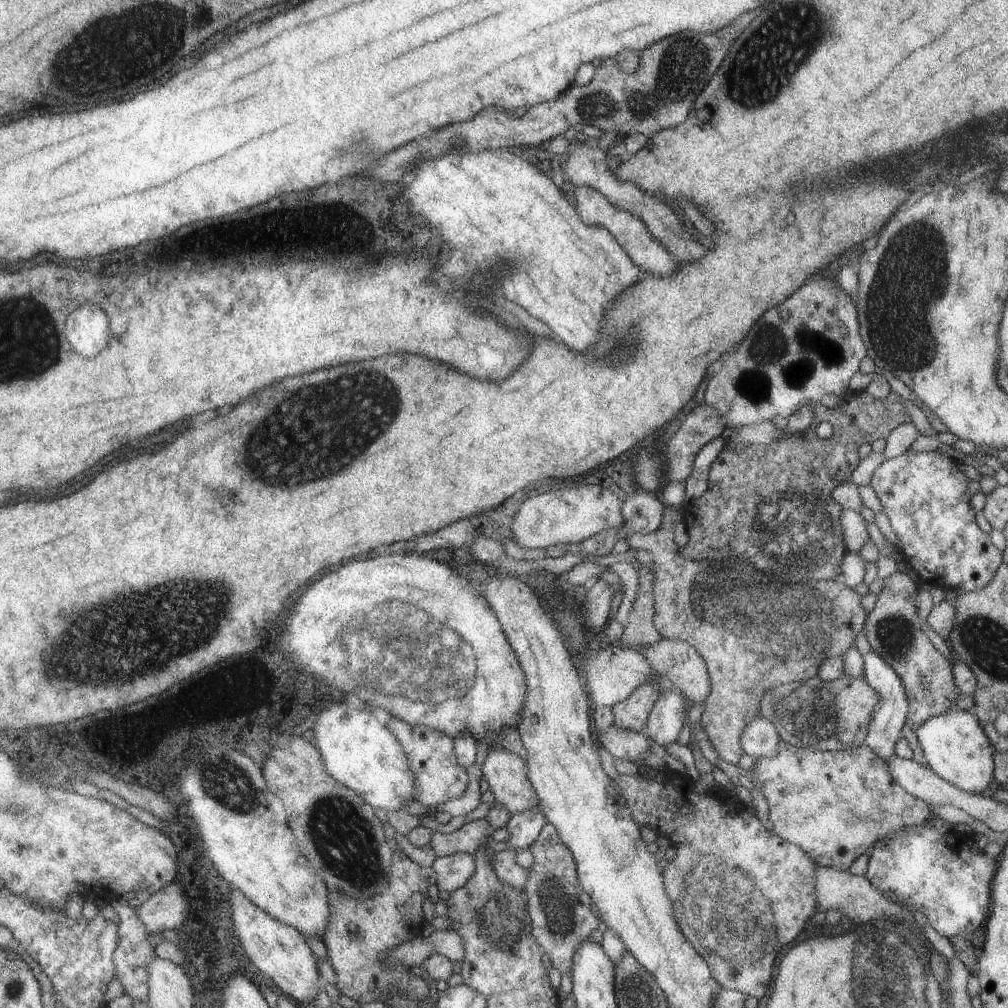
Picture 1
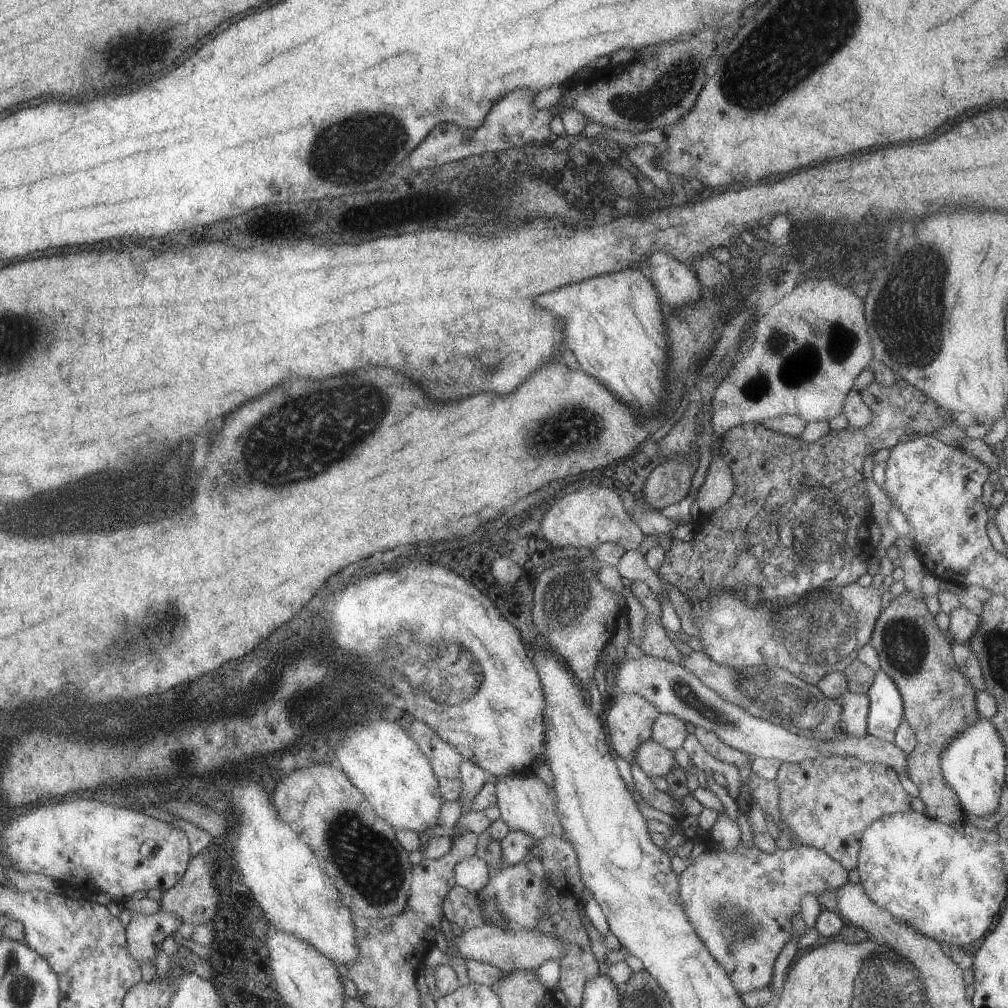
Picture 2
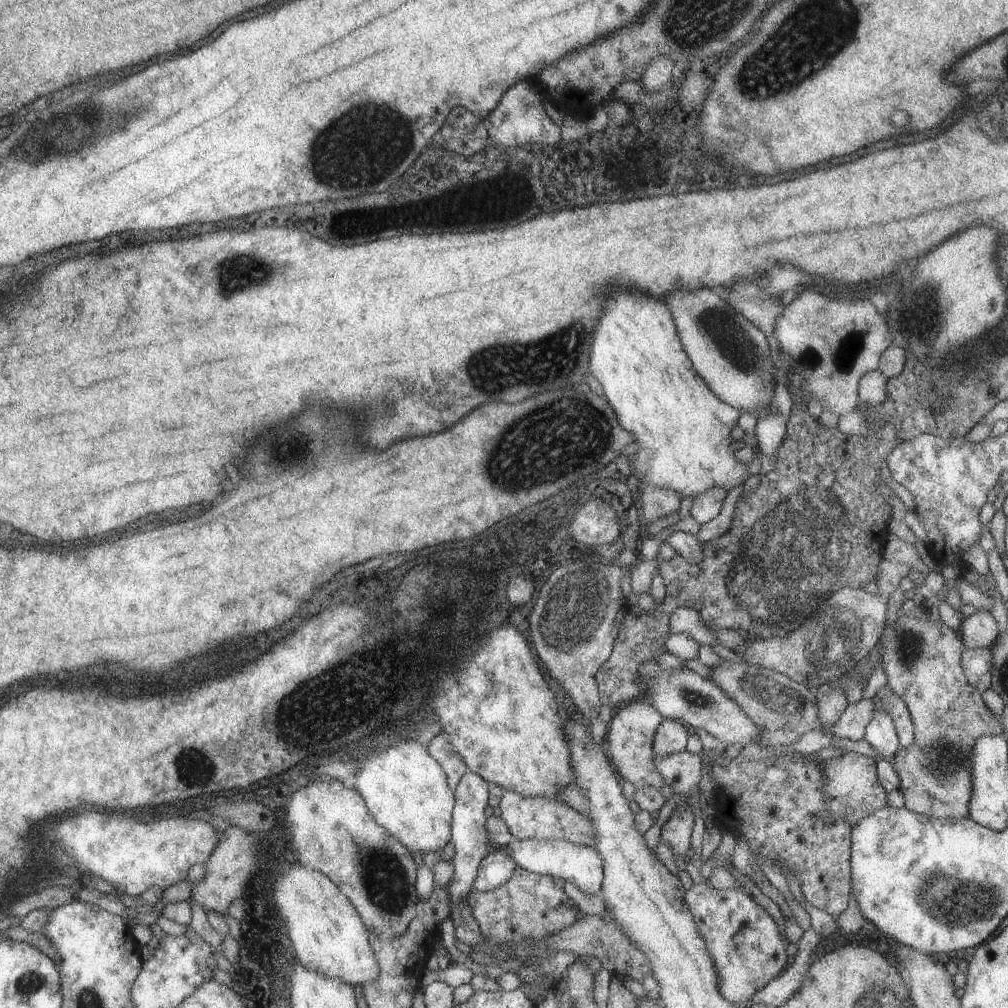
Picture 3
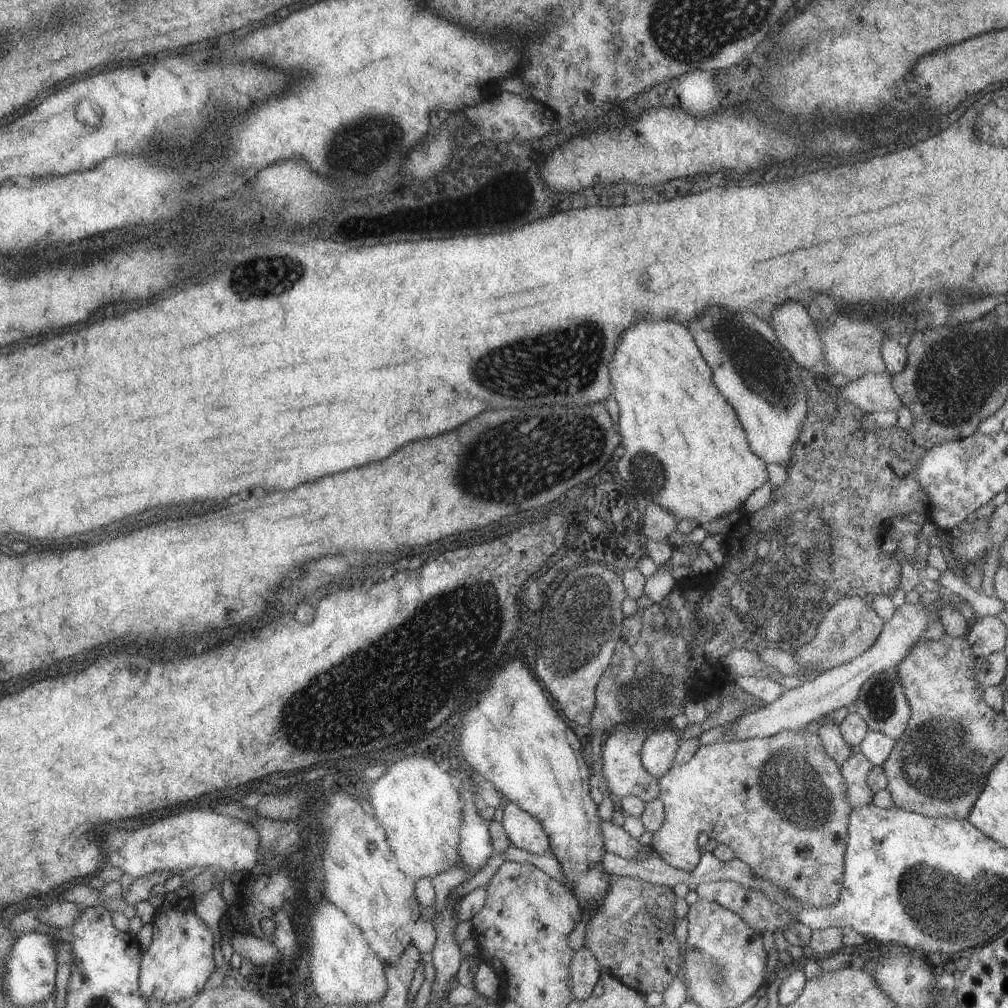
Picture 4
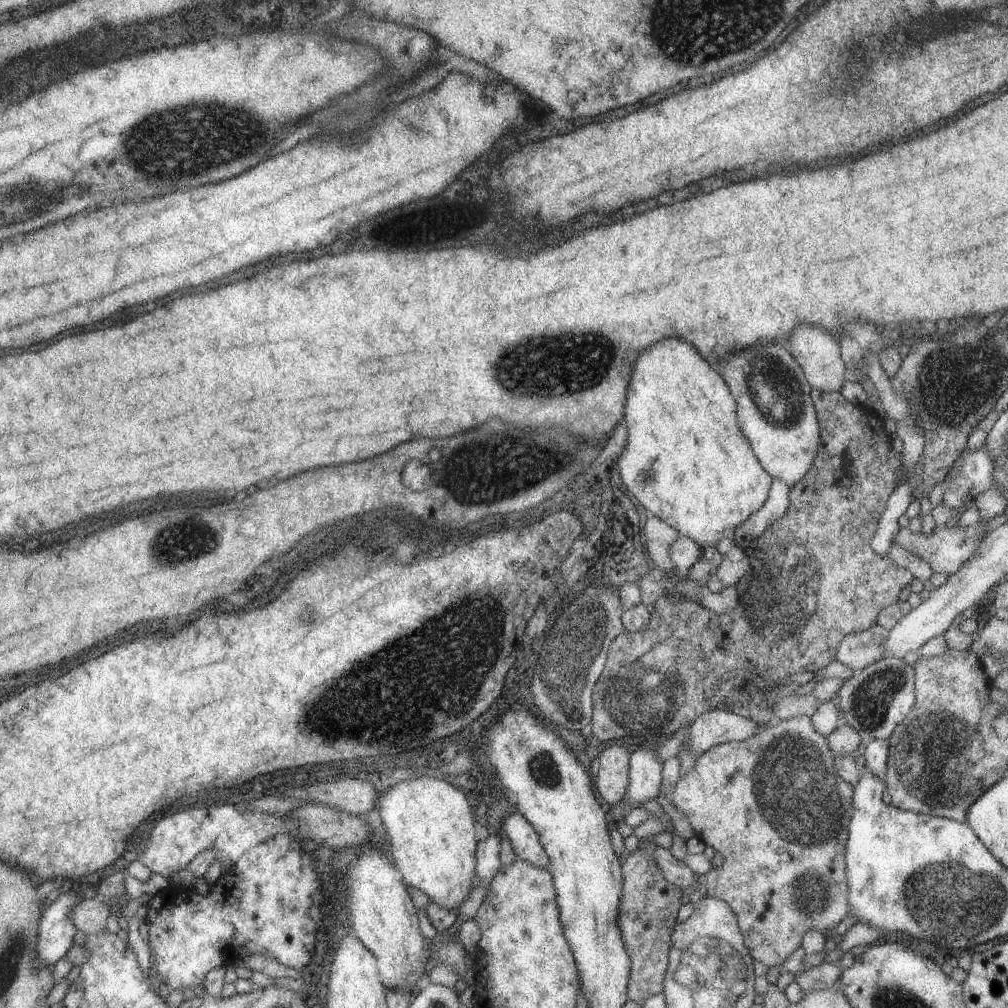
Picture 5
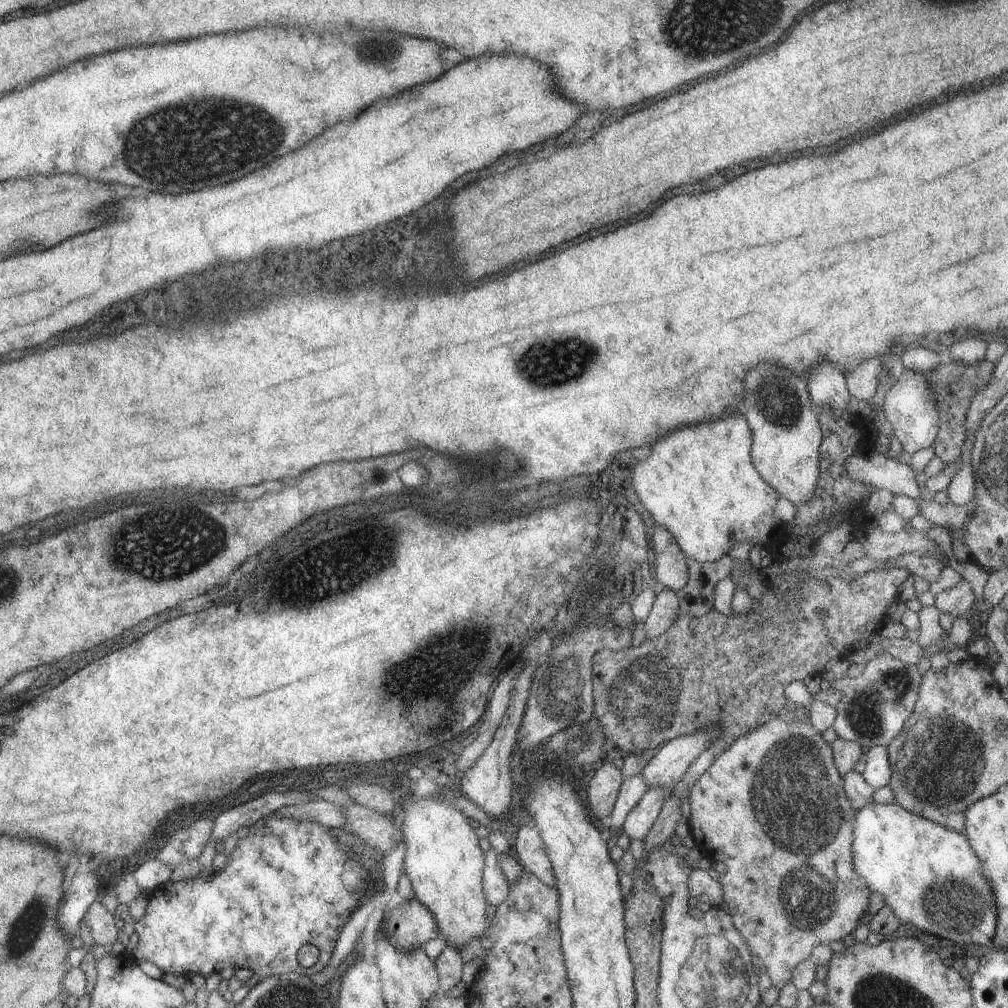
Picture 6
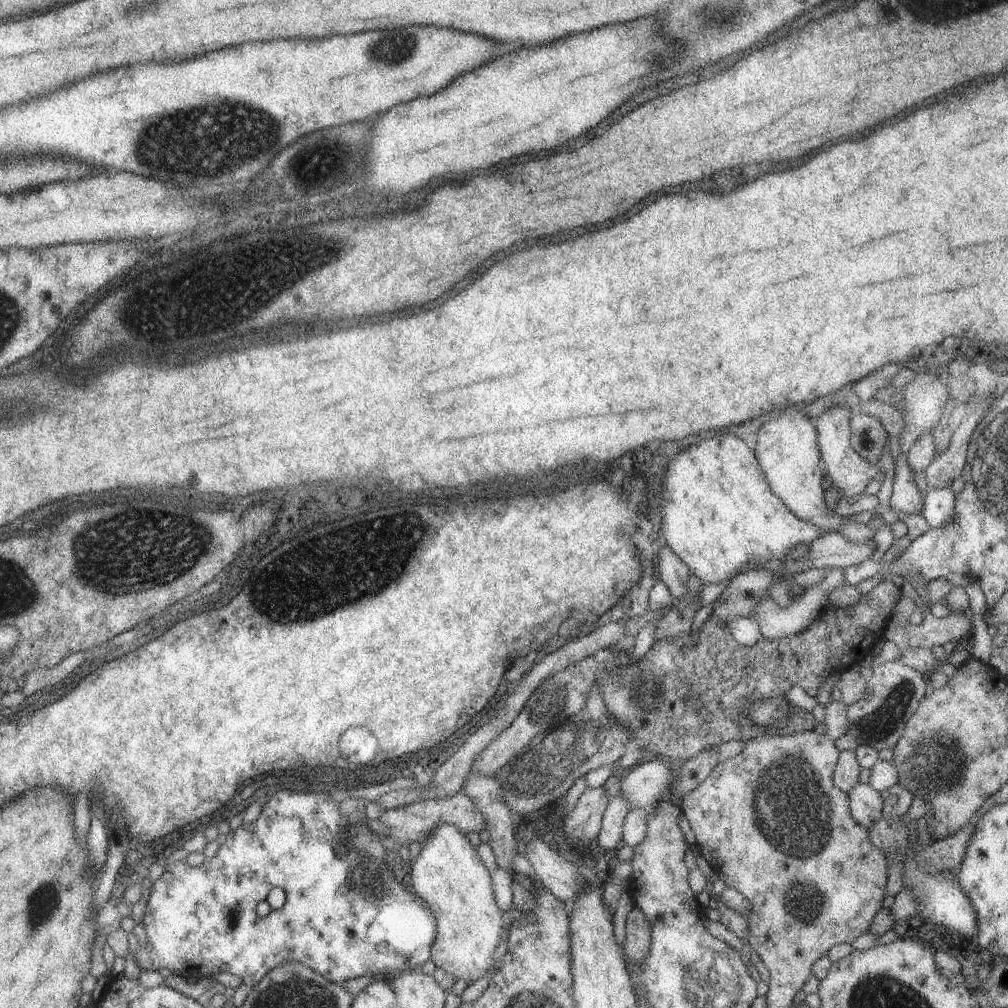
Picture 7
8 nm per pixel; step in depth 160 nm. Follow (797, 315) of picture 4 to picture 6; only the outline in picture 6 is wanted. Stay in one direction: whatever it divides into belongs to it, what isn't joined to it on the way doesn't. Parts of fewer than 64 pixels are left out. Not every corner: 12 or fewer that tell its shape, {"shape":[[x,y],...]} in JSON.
{"shape":[[821,362],[806,387],[814,411],[846,411],[851,396],[843,372]]}

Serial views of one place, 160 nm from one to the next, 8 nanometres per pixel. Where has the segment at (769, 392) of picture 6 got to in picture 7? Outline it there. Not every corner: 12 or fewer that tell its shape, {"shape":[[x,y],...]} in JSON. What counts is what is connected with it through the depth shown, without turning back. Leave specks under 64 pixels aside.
{"shape":[[802,405],[764,416],[755,458],[789,512],[861,544],[866,522],[825,504]]}

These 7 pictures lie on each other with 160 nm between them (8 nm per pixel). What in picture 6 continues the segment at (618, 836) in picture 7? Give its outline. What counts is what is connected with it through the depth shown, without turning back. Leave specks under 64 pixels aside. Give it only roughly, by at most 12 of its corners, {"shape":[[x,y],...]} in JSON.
{"shape":[[638,775],[622,780],[607,830],[622,827],[624,818],[647,790]]}

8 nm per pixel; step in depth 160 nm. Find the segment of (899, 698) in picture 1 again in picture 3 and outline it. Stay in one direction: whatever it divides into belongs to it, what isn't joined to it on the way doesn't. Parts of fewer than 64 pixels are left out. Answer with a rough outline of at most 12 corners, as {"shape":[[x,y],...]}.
{"shape":[[873,710],[864,740],[883,758],[900,749],[893,720]]}

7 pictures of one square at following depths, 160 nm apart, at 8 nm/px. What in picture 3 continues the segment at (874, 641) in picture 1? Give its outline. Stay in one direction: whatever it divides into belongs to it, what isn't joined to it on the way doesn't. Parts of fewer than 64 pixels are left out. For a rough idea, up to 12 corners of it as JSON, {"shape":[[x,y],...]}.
{"shape":[[899,616],[878,645],[915,730],[903,808],[968,817],[968,761],[1002,724],[966,682],[960,635]]}

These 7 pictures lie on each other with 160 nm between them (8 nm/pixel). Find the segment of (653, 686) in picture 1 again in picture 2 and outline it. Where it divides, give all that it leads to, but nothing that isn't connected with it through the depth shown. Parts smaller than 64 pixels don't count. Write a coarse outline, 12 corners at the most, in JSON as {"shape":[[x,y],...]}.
{"shape":[[635,694],[608,701],[610,749],[636,766],[660,713]]}

